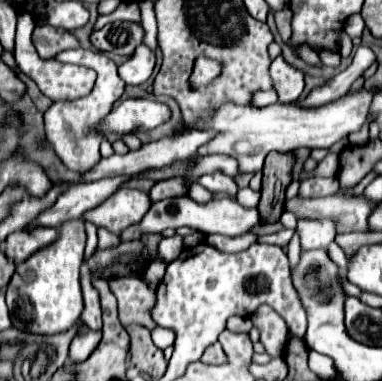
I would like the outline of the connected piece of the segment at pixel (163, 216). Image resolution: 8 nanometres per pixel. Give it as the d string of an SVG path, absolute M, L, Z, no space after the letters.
M179 196L179 198L165 198L161 202L155 202L151 206L151 210L145 214L141 224L135 224L127 230L123 230L121 240L137 240L143 232L163 232L165 228L181 228L181 226L189 226L189 228L197 228L203 230L205 234L225 234L225 236L239 236L249 232L251 226L259 224L259 212L257 210L243 210L233 198L213 198L211 202L199 204L195 200L191 200L189 196Z

